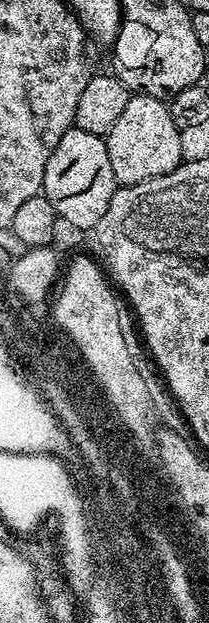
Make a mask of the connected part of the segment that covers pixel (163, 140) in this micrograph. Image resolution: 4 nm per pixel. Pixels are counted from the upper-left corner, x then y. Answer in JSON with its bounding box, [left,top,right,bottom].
[105,95,184,185]

